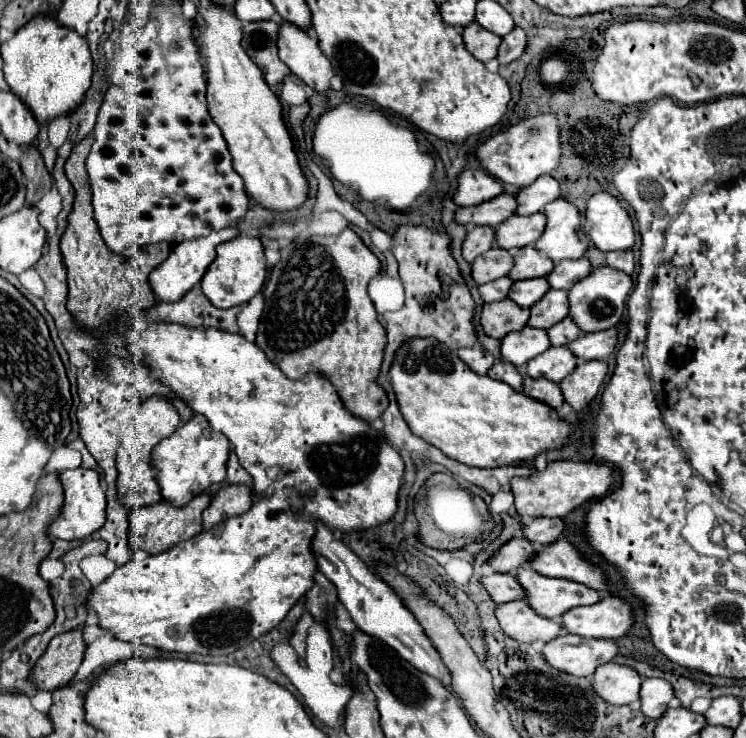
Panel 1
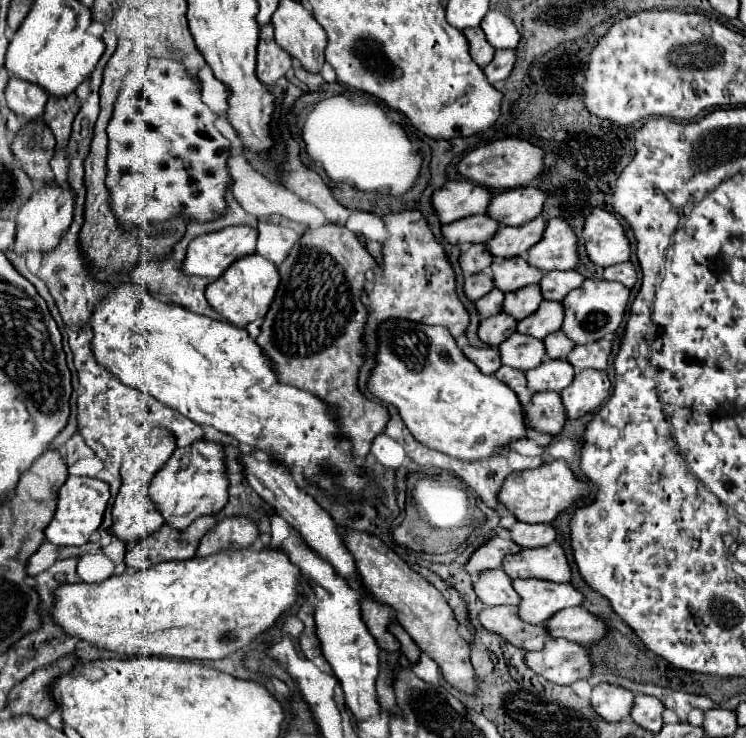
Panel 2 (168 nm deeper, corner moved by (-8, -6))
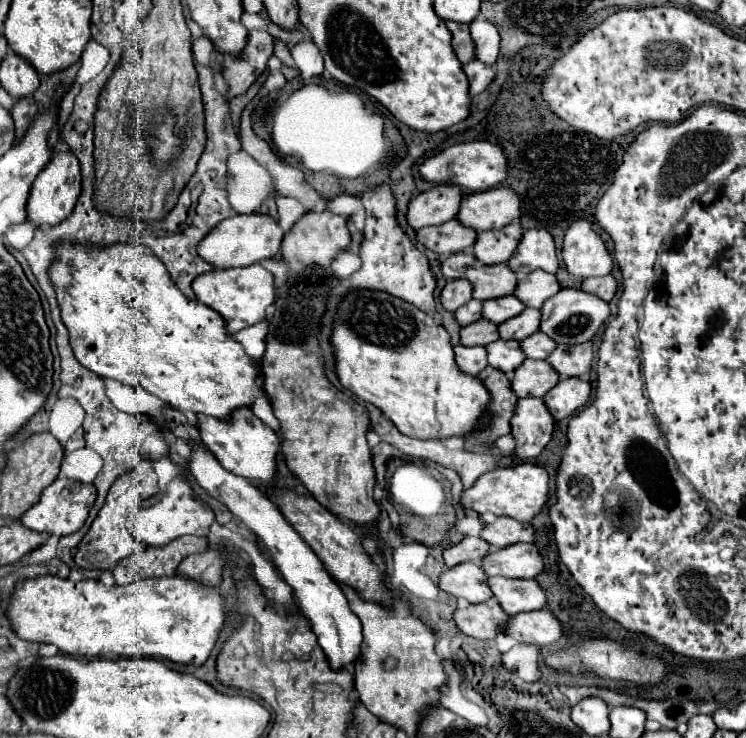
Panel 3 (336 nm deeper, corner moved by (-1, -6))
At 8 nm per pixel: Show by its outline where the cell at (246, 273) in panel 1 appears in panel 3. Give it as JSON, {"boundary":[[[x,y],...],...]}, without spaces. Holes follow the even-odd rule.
{"boundary":[[[252,264],[246,268],[216,268],[216,270],[204,272],[192,282],[192,290],[202,304],[210,306],[224,318],[228,334],[236,334],[242,328],[264,320],[266,308],[276,298],[274,276],[260,264]]]}

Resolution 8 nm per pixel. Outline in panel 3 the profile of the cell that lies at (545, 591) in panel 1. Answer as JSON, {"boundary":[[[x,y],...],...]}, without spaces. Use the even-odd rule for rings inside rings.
{"boundary":[[[492,576],[488,578],[488,586],[508,616],[540,610],[546,606],[546,594],[536,584],[536,580],[510,580]]]}

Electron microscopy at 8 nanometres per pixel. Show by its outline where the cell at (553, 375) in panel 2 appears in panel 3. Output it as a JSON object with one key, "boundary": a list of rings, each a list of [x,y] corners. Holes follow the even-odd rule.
{"boundary":[[[524,360],[514,372],[512,372],[512,390],[518,398],[528,396],[544,396],[548,390],[552,390],[558,382],[558,374],[548,368],[546,360]]]}

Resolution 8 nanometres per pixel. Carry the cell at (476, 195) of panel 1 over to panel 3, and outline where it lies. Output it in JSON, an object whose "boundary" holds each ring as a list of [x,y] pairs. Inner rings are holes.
{"boundary":[[[434,186],[410,200],[406,220],[414,230],[444,224],[454,218],[456,210],[460,208],[460,198],[462,194],[456,186]]]}

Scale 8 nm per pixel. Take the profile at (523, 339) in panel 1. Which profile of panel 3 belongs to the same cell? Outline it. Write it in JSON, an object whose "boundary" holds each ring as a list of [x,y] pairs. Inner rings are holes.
{"boundary":[[[496,340],[486,346],[488,364],[496,370],[510,374],[524,362],[524,352],[520,350],[516,340]]]}

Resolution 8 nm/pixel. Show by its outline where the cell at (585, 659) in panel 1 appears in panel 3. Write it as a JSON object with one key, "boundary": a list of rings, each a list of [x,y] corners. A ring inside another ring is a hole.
{"boundary":[[[516,644],[502,654],[502,664],[506,670],[520,676],[524,682],[534,682],[540,678],[540,654],[538,646]]]}

